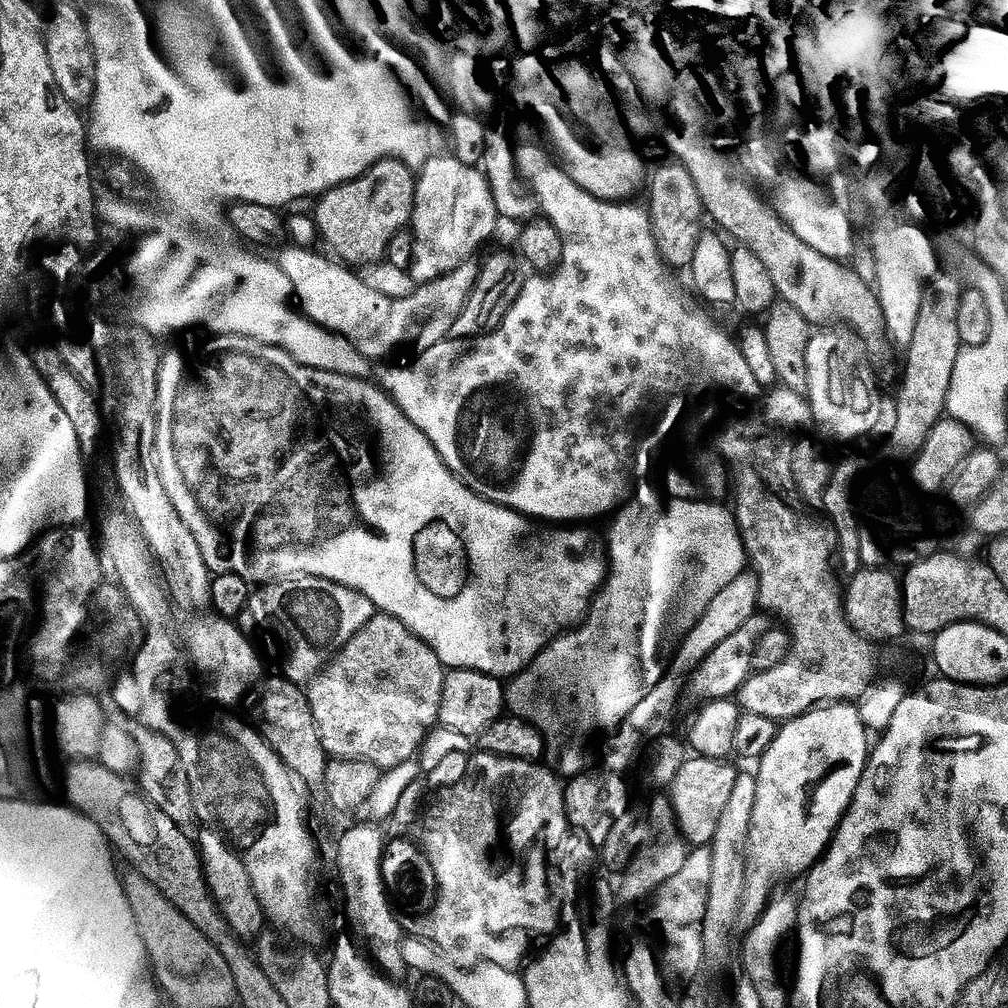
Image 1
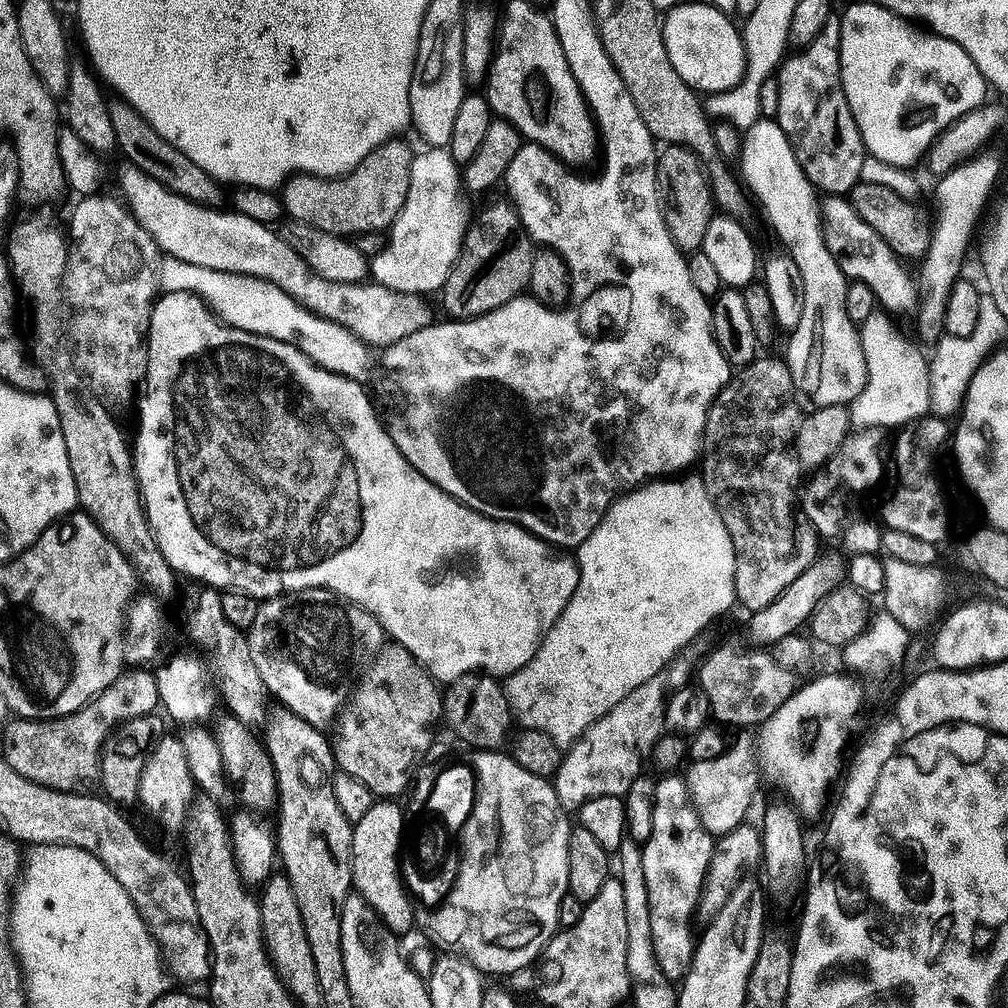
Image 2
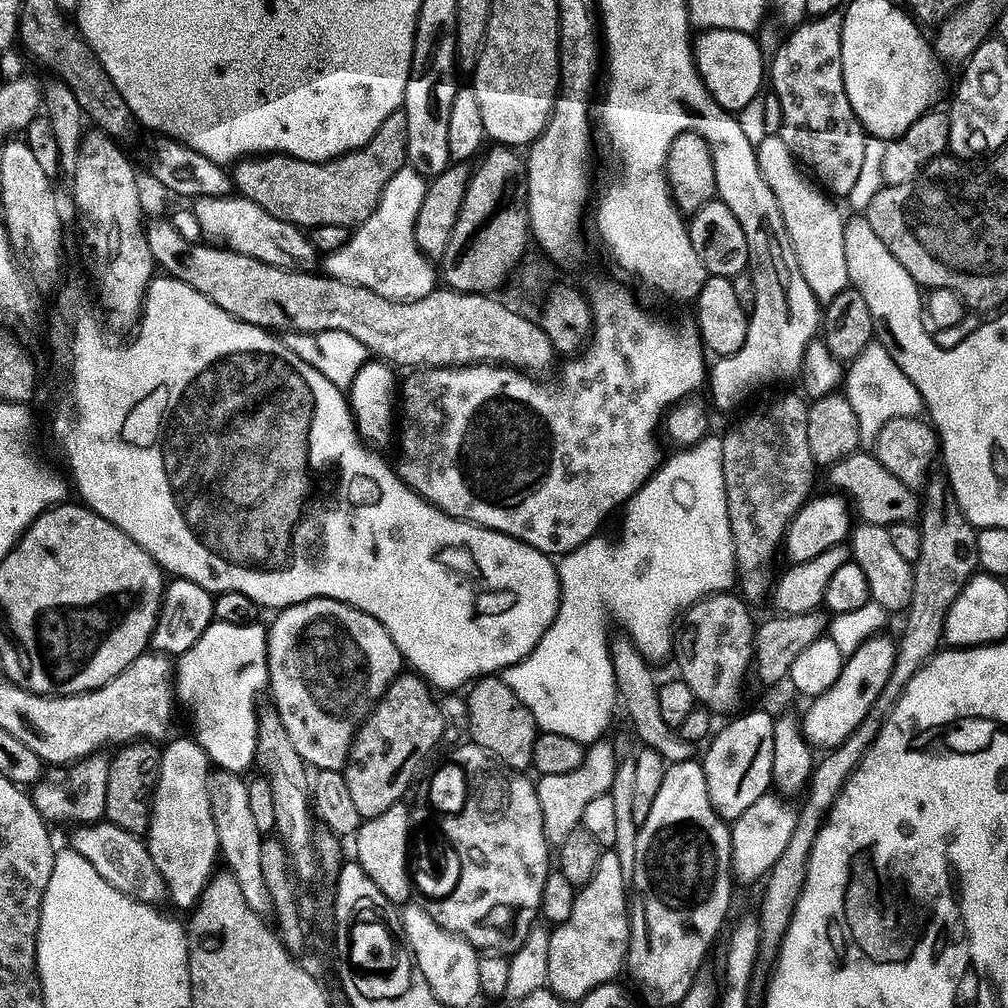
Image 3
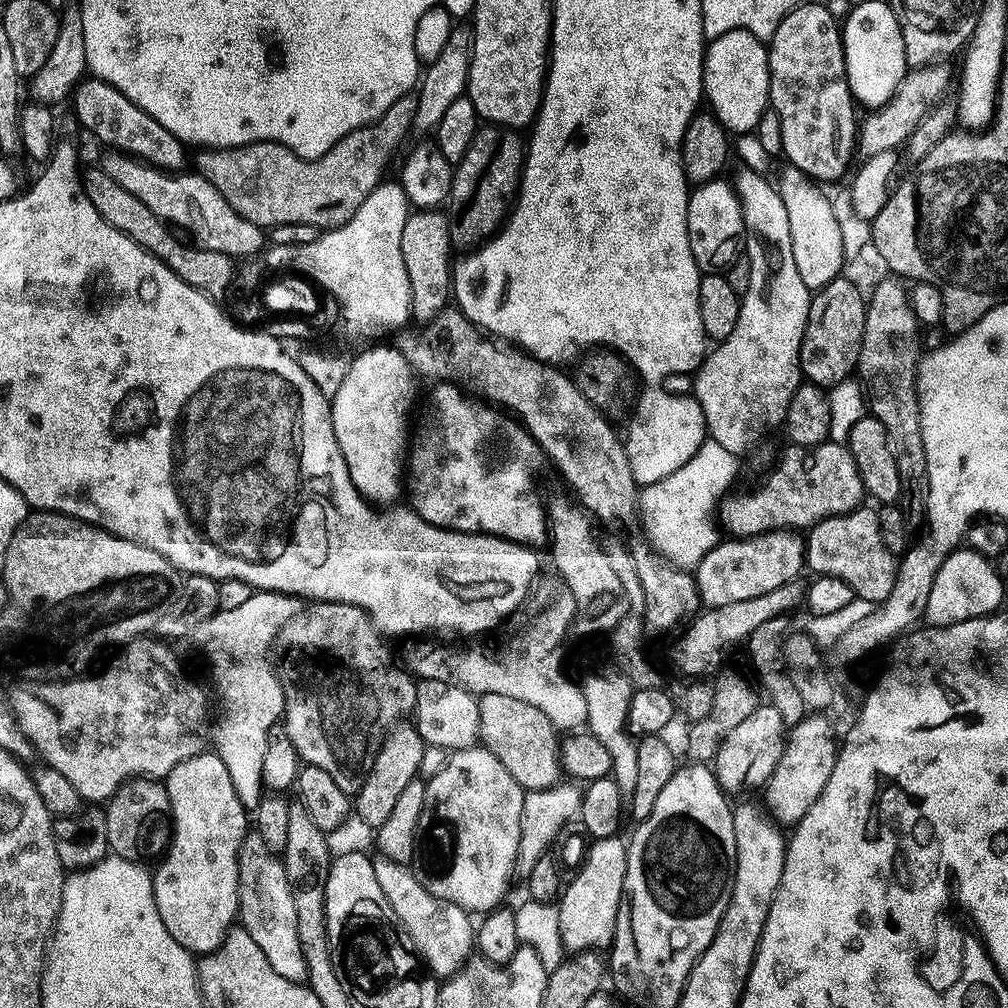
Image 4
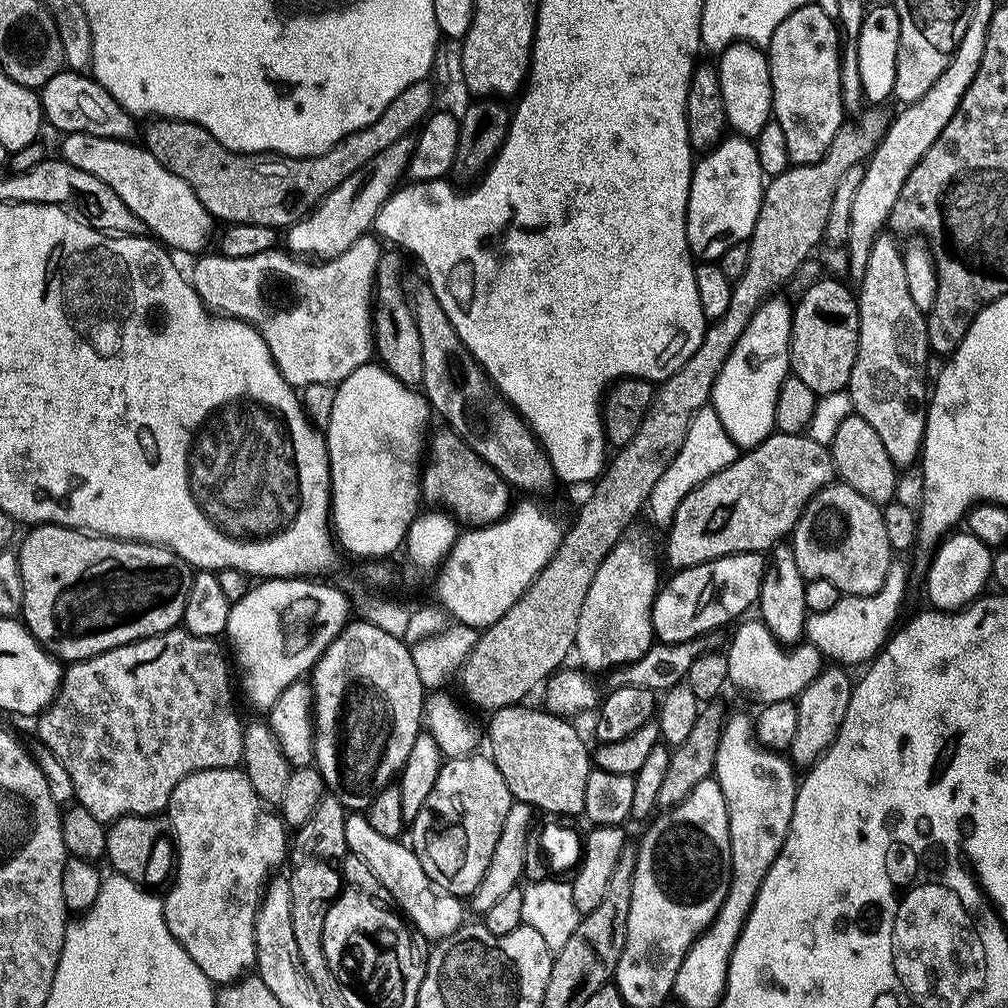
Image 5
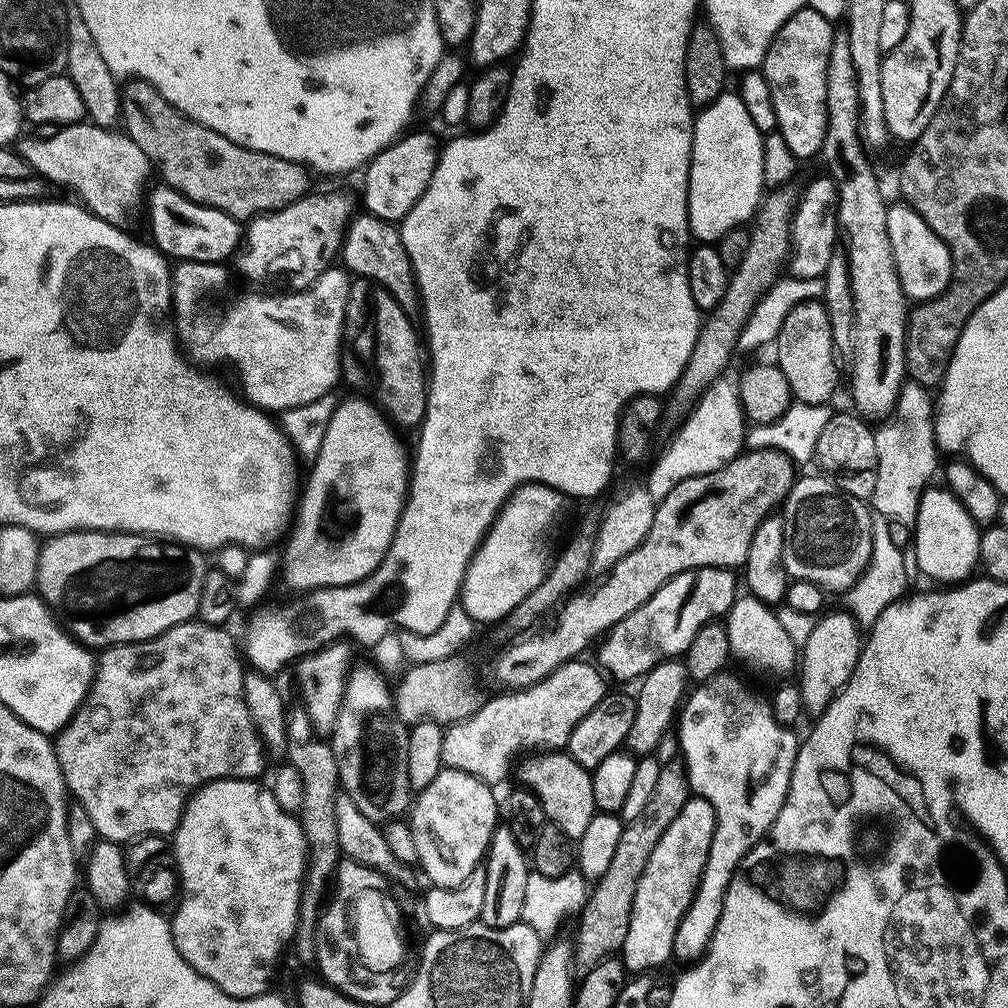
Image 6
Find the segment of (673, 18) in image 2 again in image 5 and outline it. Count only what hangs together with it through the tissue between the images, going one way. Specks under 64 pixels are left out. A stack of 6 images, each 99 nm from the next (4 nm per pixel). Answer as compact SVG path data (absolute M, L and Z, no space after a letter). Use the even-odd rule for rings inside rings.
M735 44L719 53L722 78L722 102L726 106L728 127L737 137L757 138L774 120L772 111L772 75L765 49L754 44Z

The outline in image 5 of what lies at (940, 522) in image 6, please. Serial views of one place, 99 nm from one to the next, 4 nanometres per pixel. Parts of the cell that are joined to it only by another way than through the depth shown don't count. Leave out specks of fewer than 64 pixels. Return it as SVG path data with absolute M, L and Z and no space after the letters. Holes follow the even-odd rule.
M958 532L947 537L933 555L926 573L926 579L928 579L926 582L928 598L931 602L929 605L935 611L939 612L959 612L981 599L983 594L987 591L987 589L985 589L987 584L990 584L992 580L994 560L993 551L967 532Z

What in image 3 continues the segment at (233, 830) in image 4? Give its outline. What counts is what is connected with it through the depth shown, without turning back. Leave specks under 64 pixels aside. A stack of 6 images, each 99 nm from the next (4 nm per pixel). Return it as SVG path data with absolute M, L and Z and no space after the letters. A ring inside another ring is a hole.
M195 739L175 740L163 749L160 757L160 781L152 797L152 821L148 823L146 843L150 858L154 858L154 866L158 866L158 874L162 874L168 887L168 900L192 910L222 860L211 806L214 765Z

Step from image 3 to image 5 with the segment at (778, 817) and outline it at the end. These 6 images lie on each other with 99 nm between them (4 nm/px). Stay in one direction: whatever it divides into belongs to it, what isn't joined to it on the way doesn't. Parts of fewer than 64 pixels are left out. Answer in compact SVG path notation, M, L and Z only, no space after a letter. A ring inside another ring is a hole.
M828 666L810 687L800 693L795 701L798 710L798 734L790 749L790 760L797 769L807 770L820 757L825 756L840 733L842 722L846 722L846 710L850 710L854 680L847 676L843 667Z

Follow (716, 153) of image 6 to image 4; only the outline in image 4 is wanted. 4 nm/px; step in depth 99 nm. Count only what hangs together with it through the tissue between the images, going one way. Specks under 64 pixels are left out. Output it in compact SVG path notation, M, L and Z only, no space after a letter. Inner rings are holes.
M712 181L693 191L688 203L687 230L692 254L701 273L718 274L736 262L745 237L745 223L740 200L729 181Z

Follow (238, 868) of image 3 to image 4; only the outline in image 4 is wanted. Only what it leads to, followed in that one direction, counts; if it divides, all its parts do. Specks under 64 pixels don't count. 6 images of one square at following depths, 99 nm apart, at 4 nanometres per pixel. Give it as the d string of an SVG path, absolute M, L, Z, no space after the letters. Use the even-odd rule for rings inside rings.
M258 834L249 835L240 853L239 919L243 928L269 959L276 974L295 984L309 981L309 968L304 956L298 928L298 911L294 891L281 859L265 850Z

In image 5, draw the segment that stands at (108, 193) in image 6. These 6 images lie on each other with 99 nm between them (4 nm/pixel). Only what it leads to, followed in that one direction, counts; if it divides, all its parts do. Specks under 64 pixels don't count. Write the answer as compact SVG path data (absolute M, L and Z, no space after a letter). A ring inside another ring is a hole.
M90 134L65 135L63 140L62 158L70 162L70 166L78 166L78 170L86 170L86 174L94 174L94 178L106 182L106 186L110 186L110 190L114 190L114 194L118 194L118 198L122 198L126 206L130 206L130 212L144 223L145 229L159 243L172 250L177 248L180 252L204 254L209 251L208 243L212 240L212 227L214 227L211 214L206 210L206 206L202 206L202 202L198 202L198 194L190 190L188 183L178 178L176 172L166 170L166 166L162 166L162 162L158 162L158 158L154 158L154 154L150 154L147 147L127 140L94 138Z

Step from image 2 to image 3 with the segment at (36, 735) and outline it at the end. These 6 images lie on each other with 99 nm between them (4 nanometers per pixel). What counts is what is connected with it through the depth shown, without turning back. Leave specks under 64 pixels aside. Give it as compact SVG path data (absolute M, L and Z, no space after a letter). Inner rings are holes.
M97 754L67 768L51 769L31 791L30 795L35 808L52 826L66 822L72 823L72 826L101 823L106 818L109 766L107 757Z

